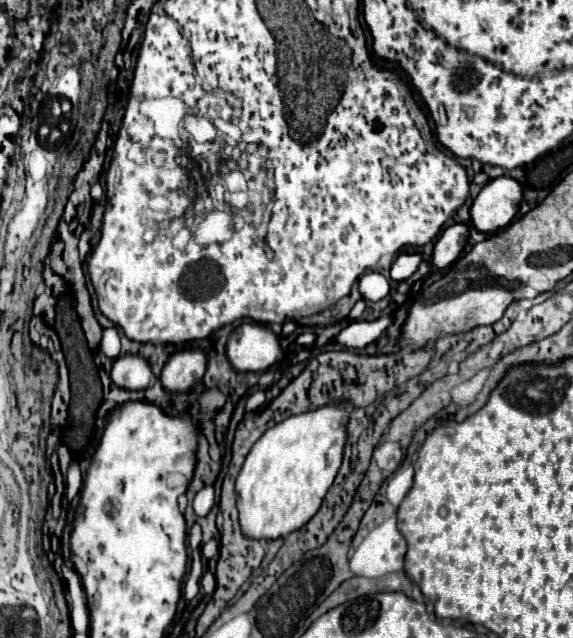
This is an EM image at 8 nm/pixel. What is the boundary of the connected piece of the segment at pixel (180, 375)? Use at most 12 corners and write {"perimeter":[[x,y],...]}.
{"perimeter":[[200,348],[174,352],[162,368],[168,392],[184,392],[206,372]]}

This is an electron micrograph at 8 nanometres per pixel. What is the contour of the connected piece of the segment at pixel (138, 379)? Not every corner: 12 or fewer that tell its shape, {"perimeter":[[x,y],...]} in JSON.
{"perimeter":[[120,354],[110,378],[120,388],[144,390],[154,374],[146,358]]}

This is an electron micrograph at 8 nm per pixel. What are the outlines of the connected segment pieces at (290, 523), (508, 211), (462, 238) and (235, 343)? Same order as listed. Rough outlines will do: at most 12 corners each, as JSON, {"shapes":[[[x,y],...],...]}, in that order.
{"shapes":[[[344,404],[290,416],[236,478],[246,538],[320,508],[344,448]],[[510,176],[488,182],[470,214],[480,232],[510,224],[524,186]],[[454,222],[434,246],[436,270],[458,260],[468,242],[470,226]],[[240,324],[226,354],[240,372],[262,372],[278,358],[278,336]]]}

